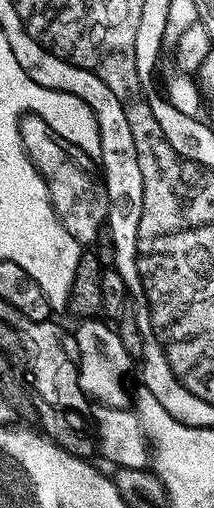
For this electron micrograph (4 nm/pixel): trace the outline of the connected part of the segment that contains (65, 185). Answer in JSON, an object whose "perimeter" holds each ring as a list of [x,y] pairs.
{"perimeter":[[[33,114],[21,117],[18,133],[22,136],[22,148],[26,157],[34,163],[34,169],[41,174],[48,186],[48,194],[58,221],[79,244],[90,246],[98,236],[98,227],[101,229],[107,223],[109,204],[103,173],[95,157],[80,150],[80,146],[59,138],[52,126],[44,122],[44,118]]]}

